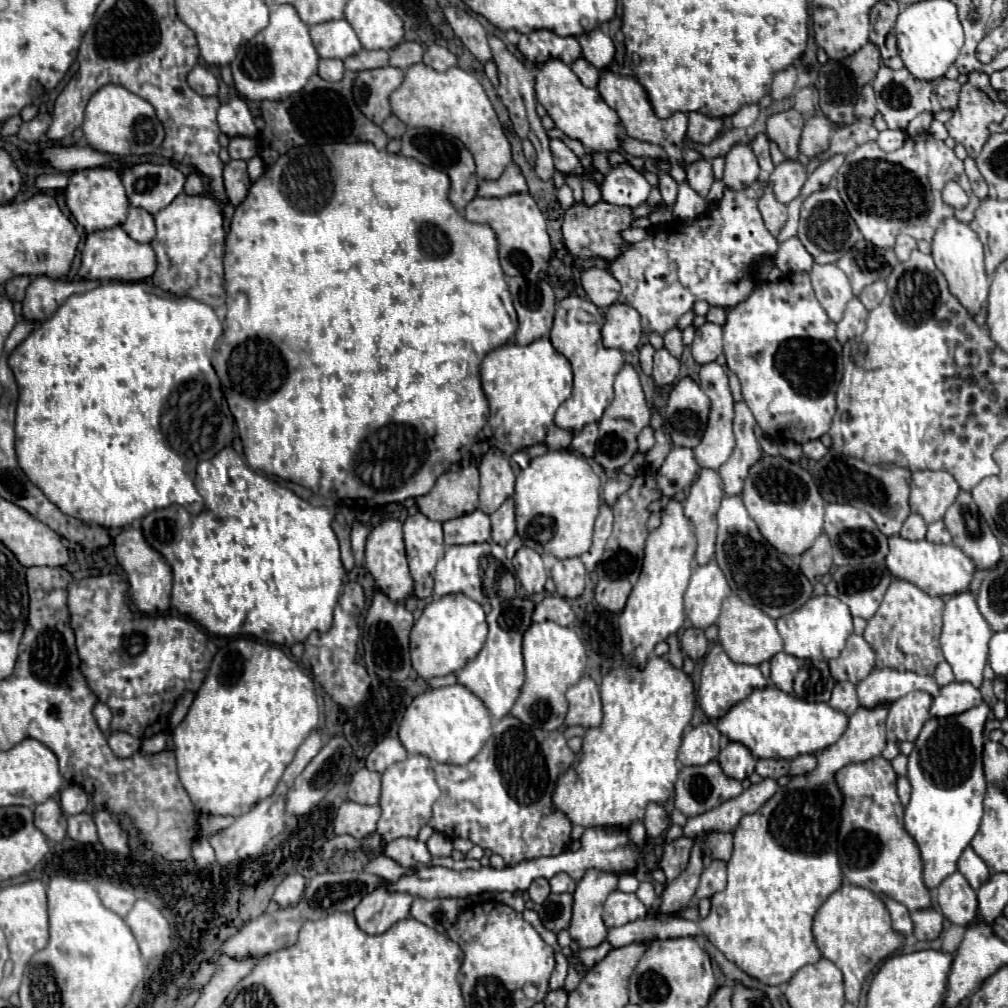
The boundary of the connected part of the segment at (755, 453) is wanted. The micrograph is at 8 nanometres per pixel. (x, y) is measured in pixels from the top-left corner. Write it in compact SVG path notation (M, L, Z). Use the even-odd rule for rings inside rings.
M745 402L735 404L735 420L733 420L733 432L735 432L735 448L731 458L719 468L719 476L723 480L725 494L741 494L743 480L761 456L761 448L755 438L755 416L747 408Z

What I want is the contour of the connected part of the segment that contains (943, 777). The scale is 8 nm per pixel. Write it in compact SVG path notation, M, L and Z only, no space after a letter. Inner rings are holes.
M981 702L979 706L943 720L931 718L919 738L915 740L915 748L909 756L909 782L911 782L911 800L905 808L905 830L913 836L919 846L923 860L923 882L929 890L935 890L947 876L957 870L957 860L961 852L969 846L973 836L977 834L983 818L983 798L987 790L987 782L983 776L981 752L983 752L983 724L987 720L989 706Z

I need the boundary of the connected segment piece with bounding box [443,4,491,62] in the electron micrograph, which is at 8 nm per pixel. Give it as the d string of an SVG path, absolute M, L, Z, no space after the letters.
M453 4L443 8L443 14L445 14L447 22L451 24L453 32L461 38L461 42L469 48L469 52L477 60L481 60L481 62L491 60L491 50L487 44L487 32L473 16L469 16L465 10L459 10Z

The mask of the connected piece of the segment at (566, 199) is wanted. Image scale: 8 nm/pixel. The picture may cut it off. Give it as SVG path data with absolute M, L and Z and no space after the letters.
M564 184L559 190L557 194L557 199L562 207L562 209L567 210L574 203L572 189Z

